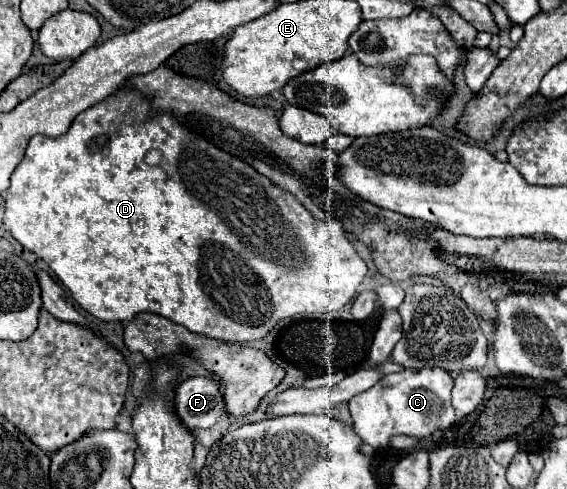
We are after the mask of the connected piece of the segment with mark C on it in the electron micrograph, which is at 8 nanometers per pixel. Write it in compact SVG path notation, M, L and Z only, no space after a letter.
M407 368L397 374L387 374L373 388L349 400L353 428L359 434L359 438L373 448L385 448L389 444L389 438L395 434L427 438L439 430L447 430L455 424L451 388L453 376L443 368Z

